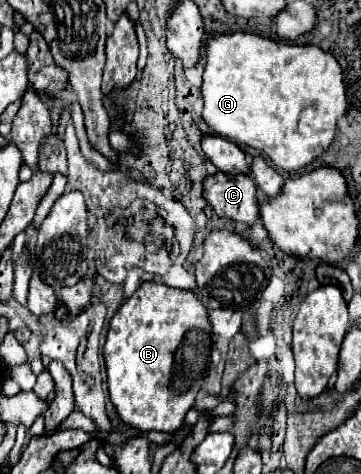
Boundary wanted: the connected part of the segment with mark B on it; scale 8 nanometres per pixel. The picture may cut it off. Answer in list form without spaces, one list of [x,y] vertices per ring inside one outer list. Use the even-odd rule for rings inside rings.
[[[144,282],[112,316],[104,344],[110,400],[124,424],[140,428],[142,432],[176,432],[182,426],[186,412],[194,406],[196,394],[206,378],[212,338],[208,312],[192,290],[170,288],[162,282]]]

